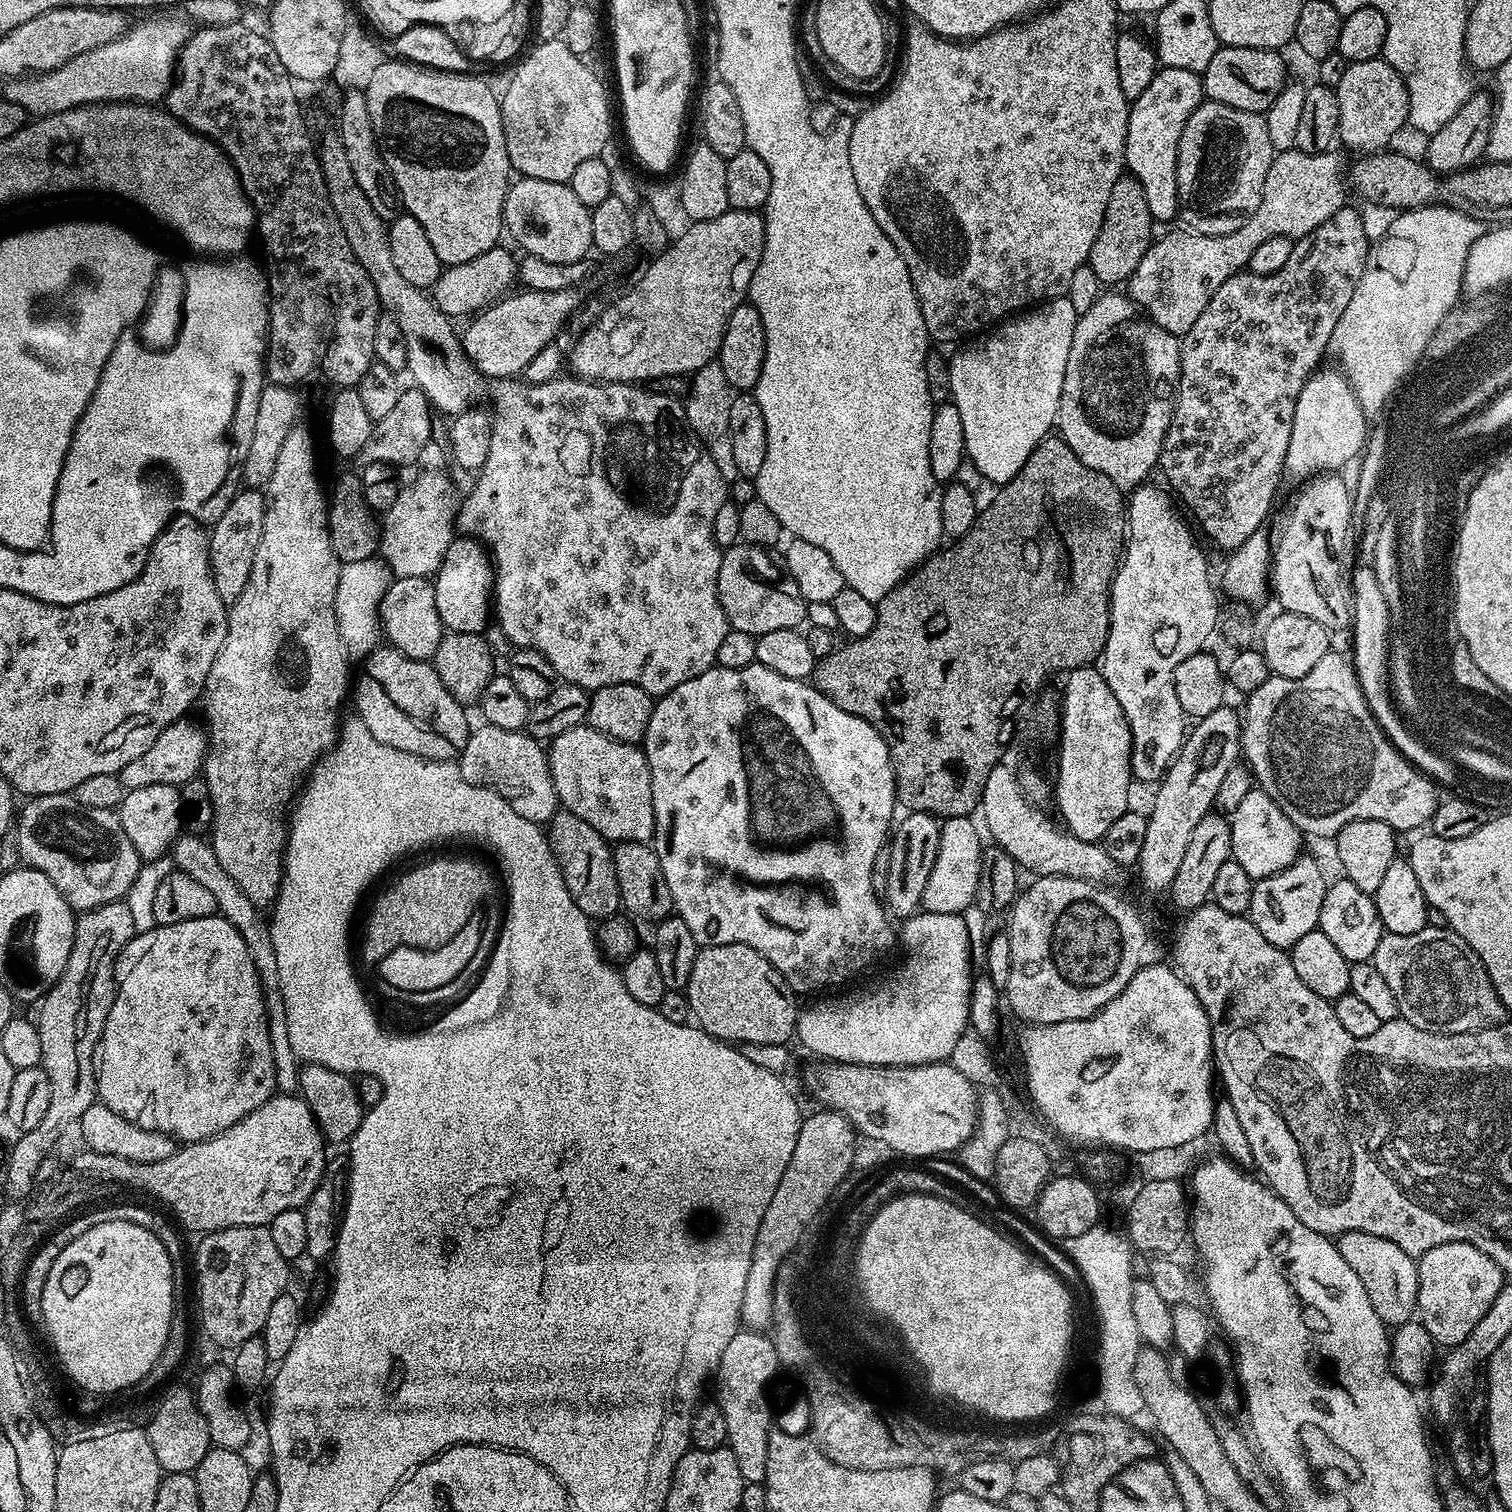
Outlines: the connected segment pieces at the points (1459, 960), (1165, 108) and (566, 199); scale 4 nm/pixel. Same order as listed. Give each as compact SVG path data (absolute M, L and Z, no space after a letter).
M1429 926L1418 934L1385 932L1374 950L1370 962L1398 998L1402 1019L1418 1030L1442 1034L1477 1032L1505 1023L1510 1013L1502 1006L1478 954L1451 928L1439 927Z
M1161 67L1154 82L1150 82L1150 86L1146 86L1146 90L1131 101L1128 109L1124 163L1130 175L1142 182L1150 214L1157 225L1177 219L1179 138L1187 119L1204 99L1204 82L1197 73Z
M520 178L509 187L504 203L505 229L521 244L527 255L537 256L546 262L573 264L593 251L590 234L592 213L578 202L578 194L568 184Z

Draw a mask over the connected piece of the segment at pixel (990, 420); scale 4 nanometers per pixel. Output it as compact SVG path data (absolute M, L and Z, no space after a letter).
M1061 298L1058 300L1049 300L1015 318L1008 318L999 326L969 339L963 346L957 350L948 360L948 385L952 391L951 403L958 406L958 414L962 417L962 430L966 434L966 460L969 465L973 464L993 486L999 486L1010 482L1026 466L1026 458L1038 447L1044 439L1053 431L1060 415L1060 399L1062 398L1062 384L1066 382L1066 362L1070 358L1070 342L1074 342L1074 330L1078 319L1078 308L1071 304L1071 299Z

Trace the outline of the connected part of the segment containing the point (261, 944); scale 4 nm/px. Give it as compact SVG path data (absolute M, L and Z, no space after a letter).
M177 836L176 843L170 849L170 855L175 871L190 874L190 878L197 880L210 895L214 897L216 910L219 915L227 918L230 926L242 934L246 948L250 950L250 958L254 958L254 968L258 970L260 985L264 990L264 1004L268 1014L268 1029L274 1062L276 1066L276 1086L281 1093L292 1094L297 1091L300 1083L300 1068L294 1050L290 1046L290 1026L286 1024L286 1002L282 998L282 982L278 978L278 957L274 954L274 942L270 938L269 917L256 907L246 894L242 894L242 886L226 874L222 862L218 862L218 854L214 854L211 843L200 836Z

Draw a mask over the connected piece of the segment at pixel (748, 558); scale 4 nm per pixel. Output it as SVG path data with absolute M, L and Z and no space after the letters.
M737 542L723 553L720 559L720 598L724 606L724 611L728 613L729 625L735 631L745 632L757 638L770 634L770 630L790 630L799 629L800 623L805 623L808 615L809 605L799 592L799 586L783 575L775 576L768 572L764 576L764 556L759 547L749 546L744 542Z

